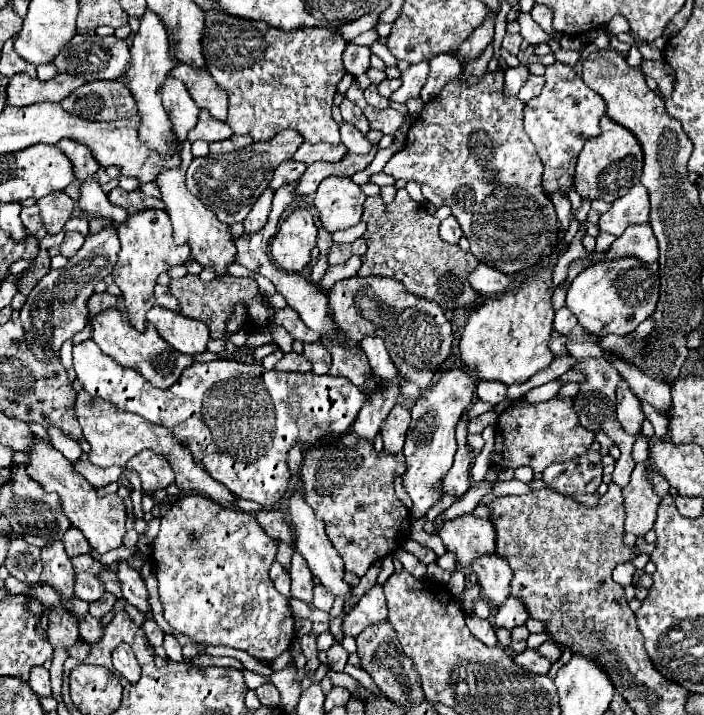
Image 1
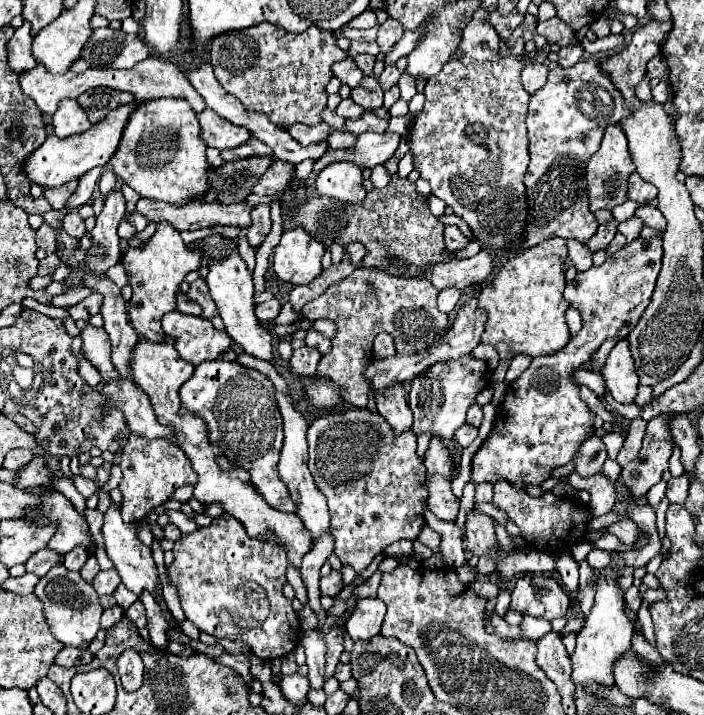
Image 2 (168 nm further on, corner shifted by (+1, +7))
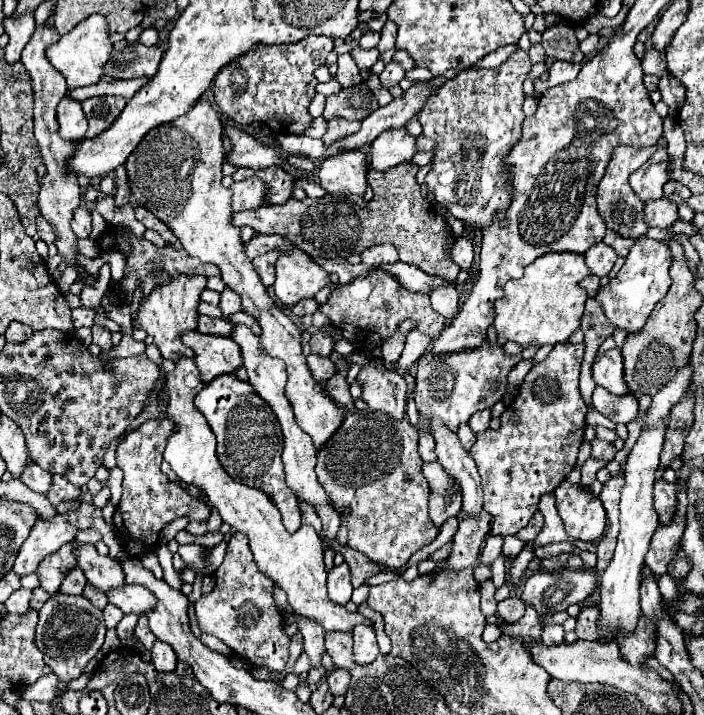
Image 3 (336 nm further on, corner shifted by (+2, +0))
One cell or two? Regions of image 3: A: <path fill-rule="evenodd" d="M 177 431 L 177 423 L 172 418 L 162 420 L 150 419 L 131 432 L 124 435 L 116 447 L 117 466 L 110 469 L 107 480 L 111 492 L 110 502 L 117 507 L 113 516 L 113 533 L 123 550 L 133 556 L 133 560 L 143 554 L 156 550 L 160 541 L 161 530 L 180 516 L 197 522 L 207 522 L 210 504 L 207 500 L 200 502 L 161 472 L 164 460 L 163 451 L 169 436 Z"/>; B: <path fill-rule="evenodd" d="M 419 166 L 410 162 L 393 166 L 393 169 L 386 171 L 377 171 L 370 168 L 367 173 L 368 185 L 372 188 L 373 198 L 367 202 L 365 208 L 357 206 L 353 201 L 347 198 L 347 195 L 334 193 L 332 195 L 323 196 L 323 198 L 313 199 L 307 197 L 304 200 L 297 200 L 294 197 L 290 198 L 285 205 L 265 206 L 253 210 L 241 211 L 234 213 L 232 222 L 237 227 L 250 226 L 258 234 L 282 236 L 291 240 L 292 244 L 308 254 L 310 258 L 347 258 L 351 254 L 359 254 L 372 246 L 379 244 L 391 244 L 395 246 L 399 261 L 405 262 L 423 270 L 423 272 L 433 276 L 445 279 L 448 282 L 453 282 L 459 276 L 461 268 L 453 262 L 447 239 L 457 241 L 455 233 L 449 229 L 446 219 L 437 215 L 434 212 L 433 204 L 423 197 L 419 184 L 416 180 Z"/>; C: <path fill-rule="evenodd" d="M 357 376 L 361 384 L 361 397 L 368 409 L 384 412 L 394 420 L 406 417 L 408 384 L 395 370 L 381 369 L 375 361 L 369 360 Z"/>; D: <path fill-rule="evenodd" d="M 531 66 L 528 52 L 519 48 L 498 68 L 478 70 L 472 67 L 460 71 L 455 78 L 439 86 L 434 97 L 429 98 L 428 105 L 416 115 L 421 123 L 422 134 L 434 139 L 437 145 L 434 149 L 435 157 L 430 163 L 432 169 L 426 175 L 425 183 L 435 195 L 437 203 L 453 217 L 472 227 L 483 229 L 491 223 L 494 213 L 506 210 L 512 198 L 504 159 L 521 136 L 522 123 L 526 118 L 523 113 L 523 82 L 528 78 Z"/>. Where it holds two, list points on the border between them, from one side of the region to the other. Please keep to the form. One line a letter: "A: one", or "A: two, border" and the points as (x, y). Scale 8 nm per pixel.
A: two, border (116, 467), (122, 473), (122, 493), (116, 506)
B: one
C: one
D: one

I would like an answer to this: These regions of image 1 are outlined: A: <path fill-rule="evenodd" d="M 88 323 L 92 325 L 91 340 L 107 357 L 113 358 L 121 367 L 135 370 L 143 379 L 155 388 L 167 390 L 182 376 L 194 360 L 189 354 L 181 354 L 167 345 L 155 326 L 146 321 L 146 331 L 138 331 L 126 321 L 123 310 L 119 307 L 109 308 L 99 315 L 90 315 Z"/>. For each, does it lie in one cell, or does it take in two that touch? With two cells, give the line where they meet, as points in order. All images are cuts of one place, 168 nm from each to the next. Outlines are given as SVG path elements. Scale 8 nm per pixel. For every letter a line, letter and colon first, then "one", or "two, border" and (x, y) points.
A: one

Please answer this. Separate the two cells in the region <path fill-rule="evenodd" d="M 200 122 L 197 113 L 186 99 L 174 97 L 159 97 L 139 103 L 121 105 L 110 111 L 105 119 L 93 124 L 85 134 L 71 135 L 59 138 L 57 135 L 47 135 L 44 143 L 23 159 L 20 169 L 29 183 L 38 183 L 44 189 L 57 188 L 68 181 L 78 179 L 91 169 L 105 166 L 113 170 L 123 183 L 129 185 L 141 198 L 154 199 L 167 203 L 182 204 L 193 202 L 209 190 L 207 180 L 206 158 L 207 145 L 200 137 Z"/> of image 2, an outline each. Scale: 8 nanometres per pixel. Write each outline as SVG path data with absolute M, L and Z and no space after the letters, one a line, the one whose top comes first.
M159 97L158 99L141 101L127 116L118 148L111 156L108 167L141 198L175 204L193 202L194 199L204 195L209 190L207 145L202 142L200 133L201 128L197 113L193 111L186 99Z
M137 102L121 105L110 111L105 119L93 124L85 134L71 135L71 137L59 138L57 135L47 135L44 143L23 159L20 169L29 183L38 183L44 189L57 188L68 181L78 179L91 169L108 167L110 158L119 145L123 127L130 112L137 107Z

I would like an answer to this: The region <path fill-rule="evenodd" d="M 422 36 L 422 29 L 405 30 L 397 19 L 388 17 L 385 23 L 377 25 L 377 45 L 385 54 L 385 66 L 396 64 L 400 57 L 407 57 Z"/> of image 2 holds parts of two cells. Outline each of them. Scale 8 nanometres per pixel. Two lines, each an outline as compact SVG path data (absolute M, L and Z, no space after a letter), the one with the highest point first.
M388 17L385 23L377 25L377 39L375 41L382 54L389 53L394 45L399 43L404 33L405 28L402 23L399 23L397 19L391 19L391 17Z
M422 29L405 30L404 35L400 38L399 43L396 43L389 53L384 56L383 63L385 66L396 64L400 57L407 57L413 49L415 49L417 42L422 36Z

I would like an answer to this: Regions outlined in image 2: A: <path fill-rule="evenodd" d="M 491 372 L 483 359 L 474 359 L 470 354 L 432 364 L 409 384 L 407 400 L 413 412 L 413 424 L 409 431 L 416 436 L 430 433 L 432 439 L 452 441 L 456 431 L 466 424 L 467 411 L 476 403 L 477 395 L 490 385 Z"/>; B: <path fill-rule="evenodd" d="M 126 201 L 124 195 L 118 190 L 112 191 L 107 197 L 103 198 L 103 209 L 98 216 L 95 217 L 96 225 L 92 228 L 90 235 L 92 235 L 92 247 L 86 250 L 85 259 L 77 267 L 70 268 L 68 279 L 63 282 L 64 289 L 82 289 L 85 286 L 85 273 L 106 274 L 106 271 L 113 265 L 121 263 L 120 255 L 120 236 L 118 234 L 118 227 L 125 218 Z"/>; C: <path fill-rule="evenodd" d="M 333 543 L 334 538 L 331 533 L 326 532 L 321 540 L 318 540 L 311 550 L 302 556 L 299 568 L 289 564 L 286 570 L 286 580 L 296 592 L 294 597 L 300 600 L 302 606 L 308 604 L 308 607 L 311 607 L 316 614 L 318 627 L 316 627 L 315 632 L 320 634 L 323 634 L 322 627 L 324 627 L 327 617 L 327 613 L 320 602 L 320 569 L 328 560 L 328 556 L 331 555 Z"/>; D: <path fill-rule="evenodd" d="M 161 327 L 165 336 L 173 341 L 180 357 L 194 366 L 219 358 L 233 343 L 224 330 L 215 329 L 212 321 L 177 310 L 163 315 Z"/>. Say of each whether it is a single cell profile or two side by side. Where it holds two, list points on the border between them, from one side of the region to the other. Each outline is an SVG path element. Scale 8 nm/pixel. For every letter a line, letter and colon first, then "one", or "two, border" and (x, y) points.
A: one
B: one
C: two, border (298, 568), (300, 578), (307, 591), (306, 600), (308, 603)
D: one

